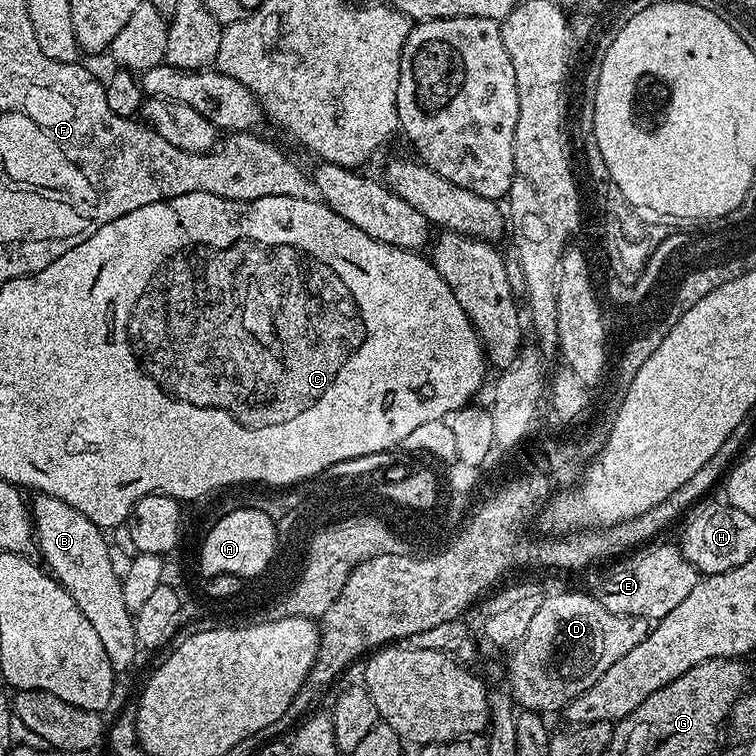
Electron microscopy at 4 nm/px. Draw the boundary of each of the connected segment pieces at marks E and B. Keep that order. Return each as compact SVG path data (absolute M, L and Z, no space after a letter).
M645 543L627 555L613 559L607 565L609 568L596 580L596 601L619 616L642 616L649 622L670 614L670 610L674 610L674 606L694 590L698 573L693 564L686 562L675 543L658 543Z
M43 494L31 498L34 544L37 549L40 547L39 559L43 567L67 590L70 598L78 602L78 610L82 610L90 626L94 626L98 639L102 641L102 650L106 650L113 669L123 674L135 662L138 645L134 614L122 598L122 576L118 568L116 572L116 564L112 561L113 549L105 533L94 522L90 522L86 514L74 510L74 506L66 506L66 502L58 498Z

